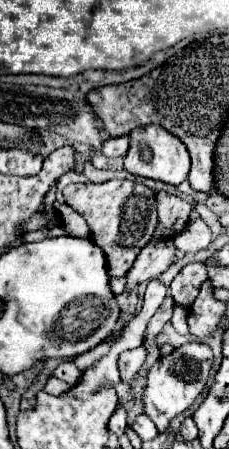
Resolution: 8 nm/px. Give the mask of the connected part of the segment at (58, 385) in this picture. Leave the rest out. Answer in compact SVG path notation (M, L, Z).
M52 376L52 378L46 382L44 390L46 390L46 392L50 392L50 394L62 394L62 392L70 390L70 384L66 384L66 382L62 382L62 380L58 380L58 378L54 378L54 376Z

